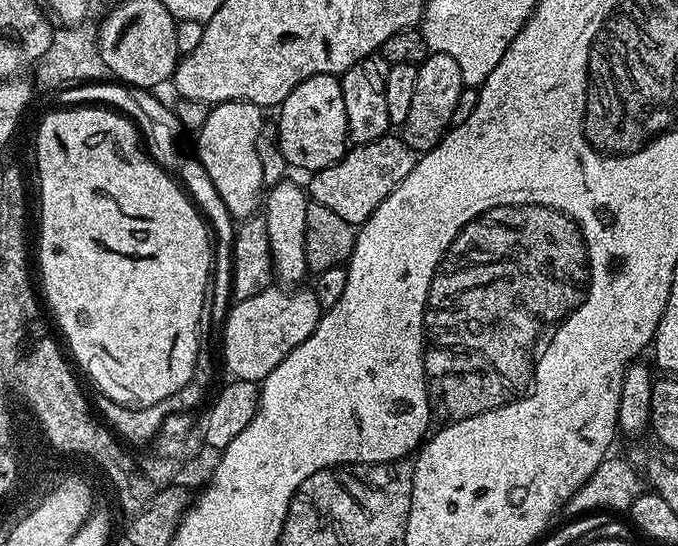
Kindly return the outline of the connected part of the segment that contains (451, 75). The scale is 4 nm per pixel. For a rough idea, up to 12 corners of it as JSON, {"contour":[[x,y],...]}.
{"contour":[[433,52],[418,83],[402,138],[429,152],[453,127],[466,87],[450,54]]}

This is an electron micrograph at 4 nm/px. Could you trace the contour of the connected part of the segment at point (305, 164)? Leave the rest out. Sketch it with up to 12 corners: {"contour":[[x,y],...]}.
{"contour":[[314,74],[279,105],[284,160],[308,174],[350,147],[339,79]]}

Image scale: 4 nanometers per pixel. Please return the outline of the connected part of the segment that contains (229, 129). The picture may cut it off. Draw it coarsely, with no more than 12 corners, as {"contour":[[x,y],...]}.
{"contour":[[215,105],[196,157],[237,221],[257,215],[266,189],[258,158],[265,113]]}

